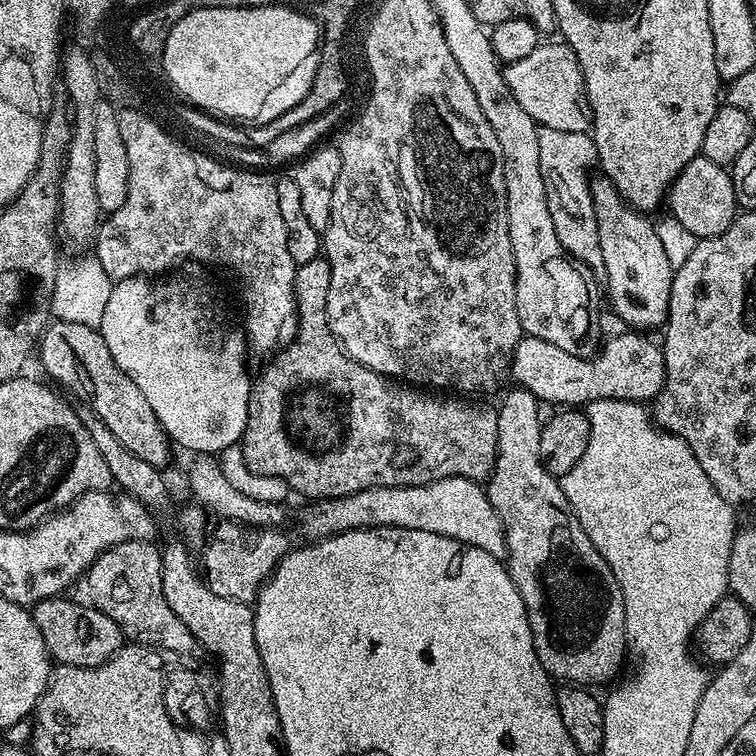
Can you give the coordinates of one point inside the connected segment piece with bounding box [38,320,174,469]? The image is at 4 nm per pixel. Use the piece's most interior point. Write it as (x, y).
(75, 354)

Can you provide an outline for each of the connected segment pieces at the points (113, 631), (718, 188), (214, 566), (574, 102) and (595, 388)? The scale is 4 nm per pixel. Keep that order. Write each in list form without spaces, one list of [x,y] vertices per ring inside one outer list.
[[[64,599],[39,600],[31,609],[32,621],[42,634],[42,642],[46,642],[49,657],[57,665],[69,664],[83,668],[102,666],[125,643],[124,633],[111,618],[94,606],[75,604],[72,600]]]
[[[702,154],[695,156],[668,189],[666,208],[672,211],[669,212],[671,219],[682,222],[682,226],[698,238],[722,234],[722,230],[730,227],[738,215],[731,171],[718,162],[710,162],[710,158]]]
[[[220,522],[218,524],[220,525],[213,530],[212,537],[210,537],[211,532],[207,537],[208,545],[204,548],[202,572],[206,577],[208,588],[214,590],[214,594],[218,594],[218,598],[242,602],[249,606],[255,605],[256,595],[260,593],[262,585],[272,576],[273,569],[285,551],[284,540],[279,536],[280,532],[275,527],[261,527],[259,530],[248,530],[246,531],[248,533],[244,533],[245,529],[239,523]]]
[[[541,42],[526,58],[507,65],[503,69],[510,94],[518,98],[518,106],[536,120],[540,128],[588,132],[592,122],[592,109],[588,107],[588,95],[584,89],[582,66],[570,45],[557,42]]]
[[[624,330],[621,336],[614,337],[605,348],[603,345],[598,354],[591,358],[585,358],[570,354],[542,338],[525,335],[516,344],[516,353],[513,354],[510,365],[510,376],[511,379],[516,379],[513,381],[519,387],[525,388],[530,394],[534,394],[537,400],[545,405],[587,406],[596,400],[651,402],[656,399],[664,385],[664,349],[657,341],[655,344],[648,336],[651,335],[640,330]]]

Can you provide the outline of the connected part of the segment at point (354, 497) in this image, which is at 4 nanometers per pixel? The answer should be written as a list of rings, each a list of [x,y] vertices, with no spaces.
[[[444,477],[429,484],[397,488],[367,488],[311,506],[304,516],[304,528],[308,531],[307,539],[312,542],[359,528],[405,528],[430,530],[430,534],[442,534],[463,544],[478,546],[478,550],[501,558],[508,554],[504,527],[494,506],[490,506],[485,485],[466,477]]]

